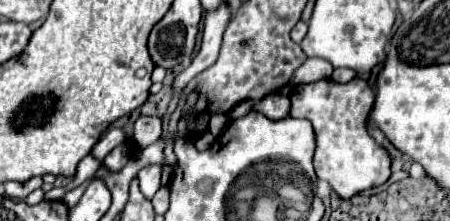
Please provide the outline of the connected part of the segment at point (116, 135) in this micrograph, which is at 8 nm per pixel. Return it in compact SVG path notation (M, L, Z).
M111 128L111 130L107 130L107 132L101 136L101 140L93 146L91 156L93 156L95 160L103 162L103 158L105 158L115 146L119 146L119 144L125 144L125 142L123 142L123 132L121 132L119 128Z

